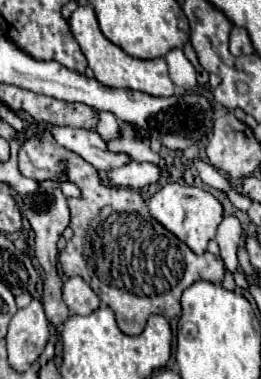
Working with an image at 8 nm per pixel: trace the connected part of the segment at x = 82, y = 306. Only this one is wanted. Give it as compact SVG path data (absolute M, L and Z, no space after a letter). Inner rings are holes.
M80 276L64 280L62 300L66 302L66 306L72 314L80 314L80 316L88 316L90 312L94 312L100 306L100 298Z

